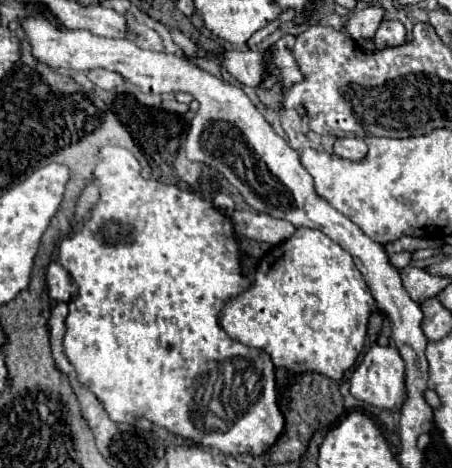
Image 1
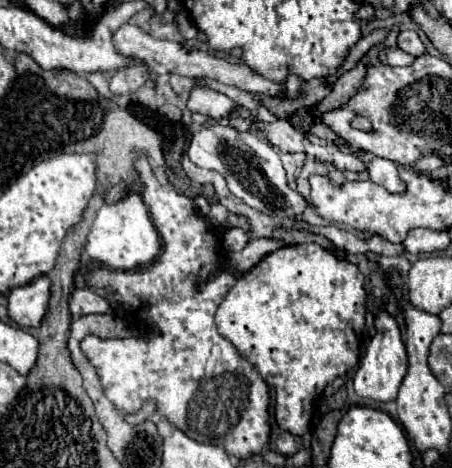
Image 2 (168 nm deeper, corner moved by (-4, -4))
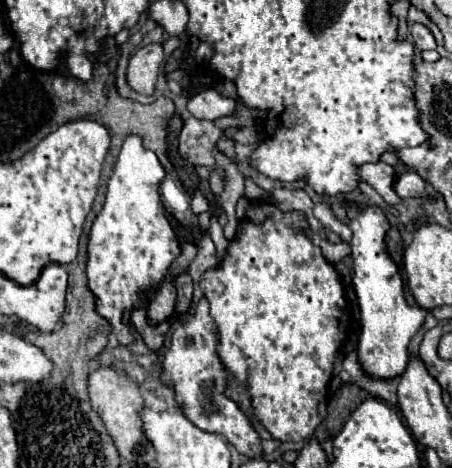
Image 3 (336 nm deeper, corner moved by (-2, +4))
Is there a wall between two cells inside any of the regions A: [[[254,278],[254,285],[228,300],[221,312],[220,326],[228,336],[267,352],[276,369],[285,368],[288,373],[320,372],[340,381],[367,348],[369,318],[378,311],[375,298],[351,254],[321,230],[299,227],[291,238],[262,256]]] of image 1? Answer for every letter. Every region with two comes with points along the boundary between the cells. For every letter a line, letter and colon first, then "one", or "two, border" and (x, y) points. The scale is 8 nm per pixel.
A: one

